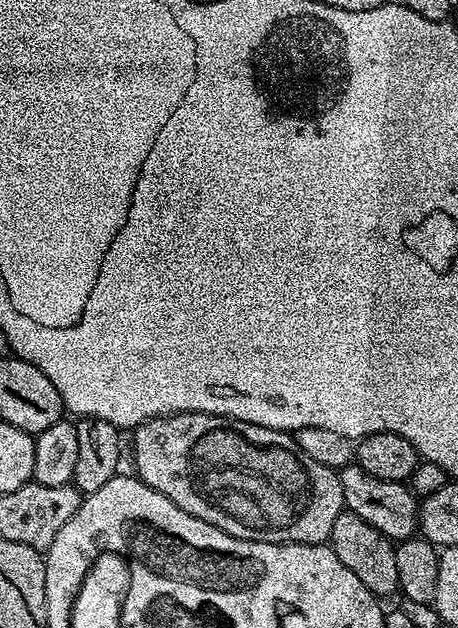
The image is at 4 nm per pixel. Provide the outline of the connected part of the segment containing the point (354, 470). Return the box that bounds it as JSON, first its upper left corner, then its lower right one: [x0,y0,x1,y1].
[338,461,420,541]

